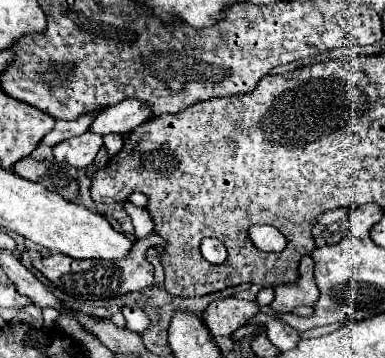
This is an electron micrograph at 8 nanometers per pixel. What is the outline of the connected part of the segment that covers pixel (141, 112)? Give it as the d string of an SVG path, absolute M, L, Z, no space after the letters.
M123 100L121 104L105 108L105 112L101 112L101 116L97 116L97 120L93 122L91 132L97 132L101 136L109 132L129 134L149 118L149 108L145 108L141 100Z

